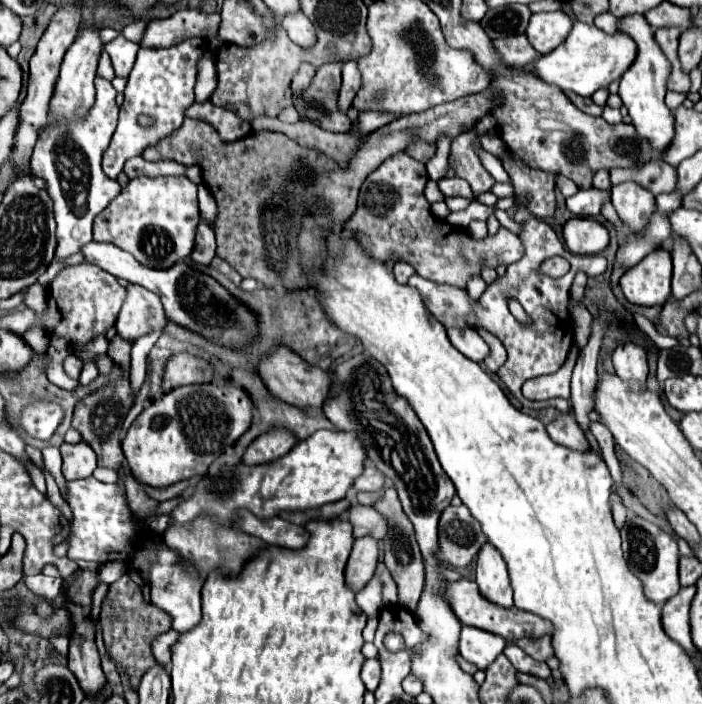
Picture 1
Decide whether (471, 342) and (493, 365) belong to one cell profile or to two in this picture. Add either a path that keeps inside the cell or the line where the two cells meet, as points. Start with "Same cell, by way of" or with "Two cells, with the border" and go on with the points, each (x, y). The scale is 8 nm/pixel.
Two cells, with the border (476, 328), (476, 330), (479, 332), (479, 335), (485, 340), (485, 343), (487, 343), (487, 345), (489, 346), (489, 354), (485, 357), (483, 365)

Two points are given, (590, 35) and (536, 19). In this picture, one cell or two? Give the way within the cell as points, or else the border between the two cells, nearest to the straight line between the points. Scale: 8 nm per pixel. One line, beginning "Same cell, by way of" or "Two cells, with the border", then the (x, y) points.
Two cells, with the border (540, 56), (547, 55), (547, 53), (556, 49), (561, 43), (564, 43), (571, 32), (572, 19), (560, 10)

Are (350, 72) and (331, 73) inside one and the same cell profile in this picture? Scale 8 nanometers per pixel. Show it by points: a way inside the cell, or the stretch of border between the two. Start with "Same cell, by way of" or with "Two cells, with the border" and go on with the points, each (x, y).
Two cells, with the border (342, 64), (342, 85), (340, 86), (340, 91), (338, 94), (337, 105), (338, 110), (340, 112), (347, 114)

